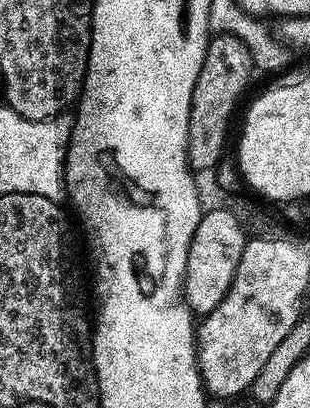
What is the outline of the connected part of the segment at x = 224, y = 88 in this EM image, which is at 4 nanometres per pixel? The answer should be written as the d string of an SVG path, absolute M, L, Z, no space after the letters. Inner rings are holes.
M218 33L206 44L204 65L196 81L196 89L192 89L188 125L188 157L195 172L209 172L222 160L227 150L226 134L230 131L230 118L238 107L238 98L245 93L253 75L256 75L254 58L248 45L240 37Z

